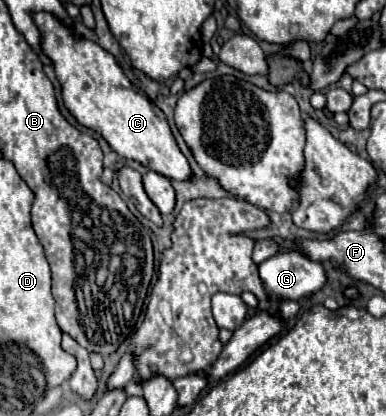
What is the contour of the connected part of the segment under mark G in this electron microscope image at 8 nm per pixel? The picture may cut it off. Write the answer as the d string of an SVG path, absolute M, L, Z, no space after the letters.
M279 254L271 256L259 264L259 278L271 302L311 296L327 282L323 266L319 262L303 262L299 254L283 254L283 258Z

